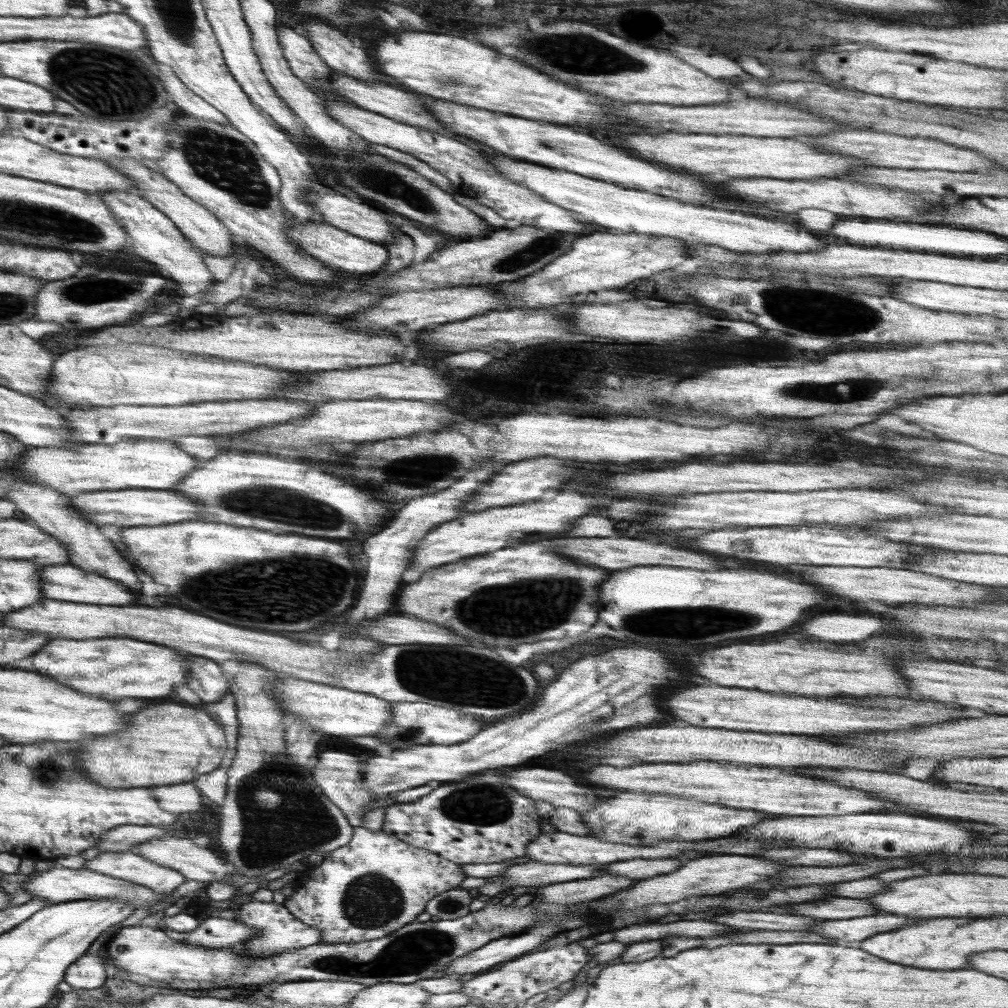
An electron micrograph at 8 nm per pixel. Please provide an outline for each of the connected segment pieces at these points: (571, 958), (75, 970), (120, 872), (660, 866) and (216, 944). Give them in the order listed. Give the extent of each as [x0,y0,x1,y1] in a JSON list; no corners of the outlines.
[[460,941,592,1005],[65,954,106,988],[84,851,186,893],[608,858,682,878],[178,915,258,948]]

